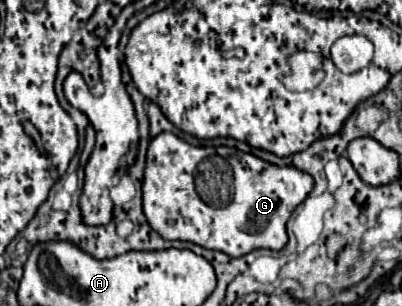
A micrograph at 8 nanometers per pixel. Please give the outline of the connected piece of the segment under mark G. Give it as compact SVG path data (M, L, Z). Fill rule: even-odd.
M161 132L147 150L147 168L143 182L143 210L165 240L187 240L229 256L243 256L257 248L281 250L287 244L285 224L291 212L307 198L313 178L293 166L273 166L253 154L237 148L197 148L171 132ZM211 154L223 156L233 168L233 198L225 206L209 206L195 192L193 172L197 164Z

